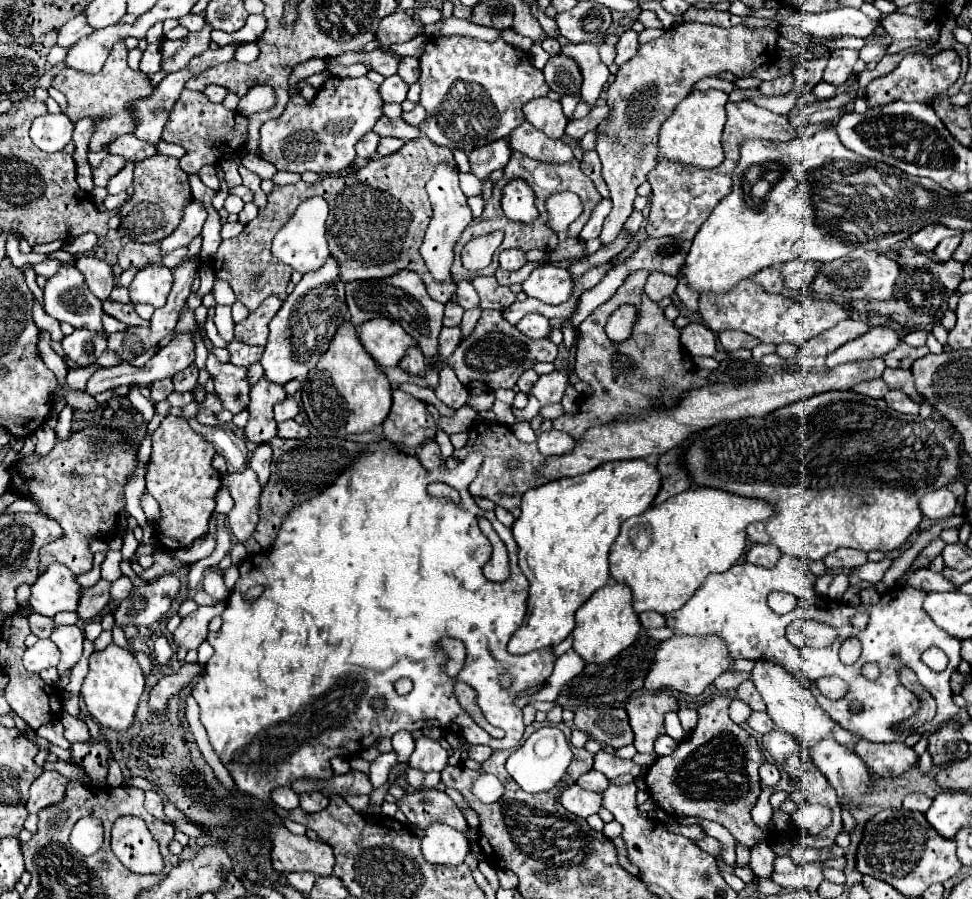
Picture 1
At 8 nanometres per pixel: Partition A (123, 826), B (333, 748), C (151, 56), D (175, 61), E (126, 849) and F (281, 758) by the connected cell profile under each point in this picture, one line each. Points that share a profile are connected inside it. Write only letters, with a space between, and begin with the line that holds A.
A E
B F
C
D

